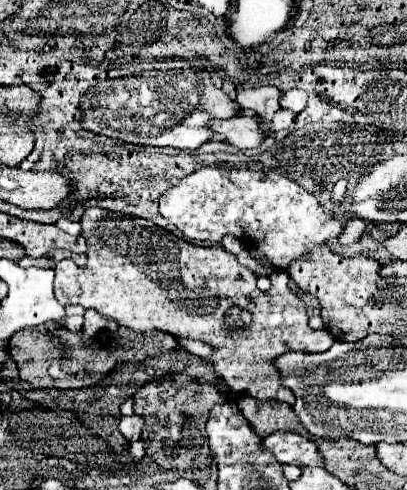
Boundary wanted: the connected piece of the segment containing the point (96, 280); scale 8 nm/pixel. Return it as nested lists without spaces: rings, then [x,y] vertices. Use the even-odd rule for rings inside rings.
[[[87,208],[81,218],[81,236],[87,240],[87,266],[77,266],[75,262],[61,260],[55,266],[55,298],[67,304],[81,304],[83,308],[97,310],[103,318],[115,320],[119,326],[131,328],[135,332],[151,332],[159,330],[171,334],[175,338],[193,338],[201,340],[215,348],[211,358],[201,358],[203,364],[211,364],[215,374],[229,386],[233,394],[251,396],[253,400],[279,400],[285,404],[295,402],[291,390],[281,386],[281,376],[273,368],[273,360],[287,352],[287,350],[309,350],[309,352],[323,352],[327,346],[335,342],[331,332],[313,330],[305,320],[305,304],[299,300],[297,294],[289,290],[289,274],[287,272],[273,272],[271,278],[271,292],[261,292],[257,288],[257,274],[239,264],[237,256],[229,254],[223,248],[201,248],[189,244],[175,234],[155,226],[149,220],[115,214],[103,208]],[[229,308],[243,308],[253,318],[245,328],[233,328],[227,332],[223,318]]]

